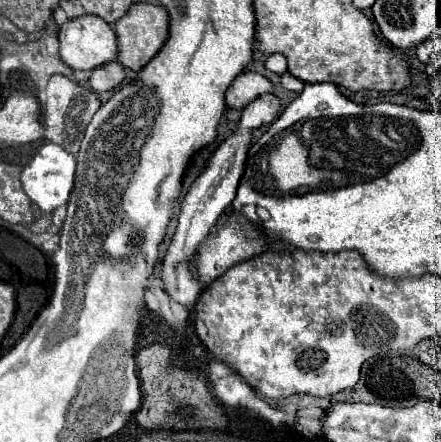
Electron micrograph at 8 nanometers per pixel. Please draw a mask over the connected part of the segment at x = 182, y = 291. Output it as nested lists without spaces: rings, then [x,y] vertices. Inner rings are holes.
[[[263,94],[263,96],[255,98],[247,108],[243,108],[243,114],[241,114],[241,120],[237,124],[237,130],[225,142],[221,142],[221,146],[211,156],[207,170],[195,180],[195,184],[191,186],[191,190],[183,198],[181,214],[179,214],[179,226],[177,226],[175,238],[173,238],[171,246],[169,246],[169,252],[167,252],[165,264],[163,264],[163,284],[165,284],[167,294],[175,302],[183,304],[185,308],[193,308],[193,304],[197,302],[197,298],[201,294],[201,288],[199,288],[201,284],[189,272],[187,264],[193,260],[195,248],[199,246],[199,242],[205,240],[205,236],[213,228],[215,220],[235,200],[239,180],[241,180],[241,176],[245,172],[247,152],[249,152],[251,142],[253,142],[253,130],[259,128],[259,126],[263,126],[263,124],[271,124],[279,116],[279,112],[281,112],[281,102],[279,102],[279,98],[275,94]]]

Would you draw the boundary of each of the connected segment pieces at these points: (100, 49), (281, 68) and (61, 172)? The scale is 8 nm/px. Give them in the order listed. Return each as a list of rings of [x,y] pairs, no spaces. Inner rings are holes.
[[[79,16],[59,28],[61,60],[73,70],[95,70],[117,60],[117,36],[97,16]]]
[[[273,54],[273,56],[269,56],[269,58],[265,60],[265,68],[267,68],[269,72],[281,76],[281,74],[287,72],[287,60],[285,60],[283,54]]]
[[[47,142],[21,172],[21,184],[25,194],[43,212],[53,212],[55,208],[59,208],[69,200],[69,194],[73,190],[73,180],[75,180],[75,158],[53,142]]]

